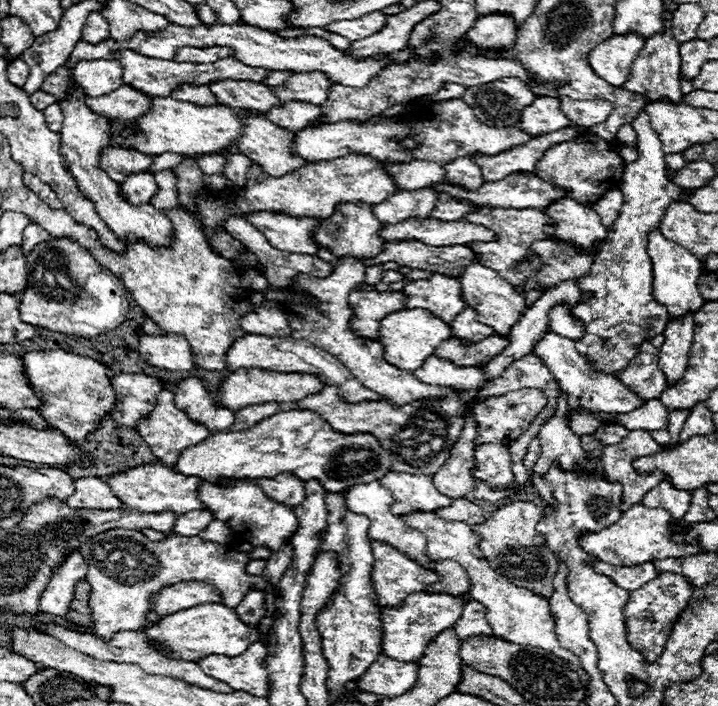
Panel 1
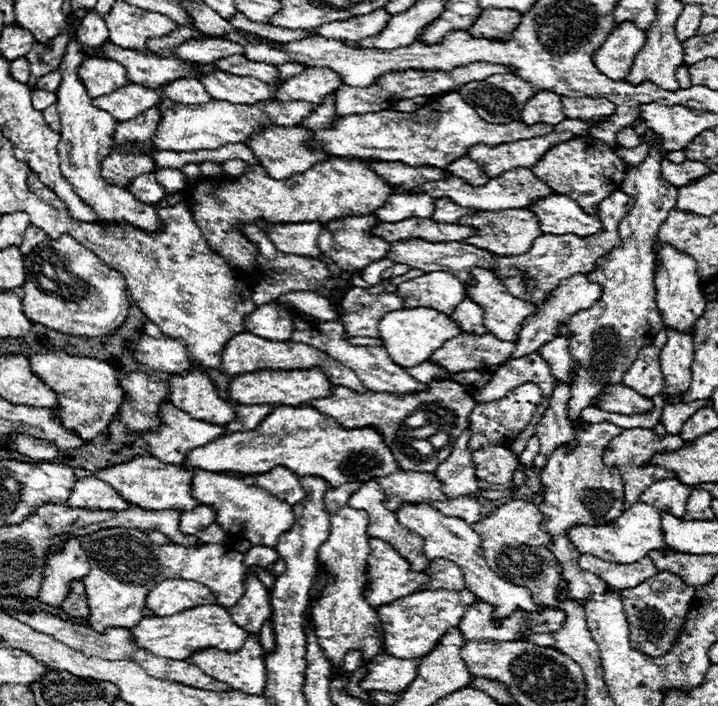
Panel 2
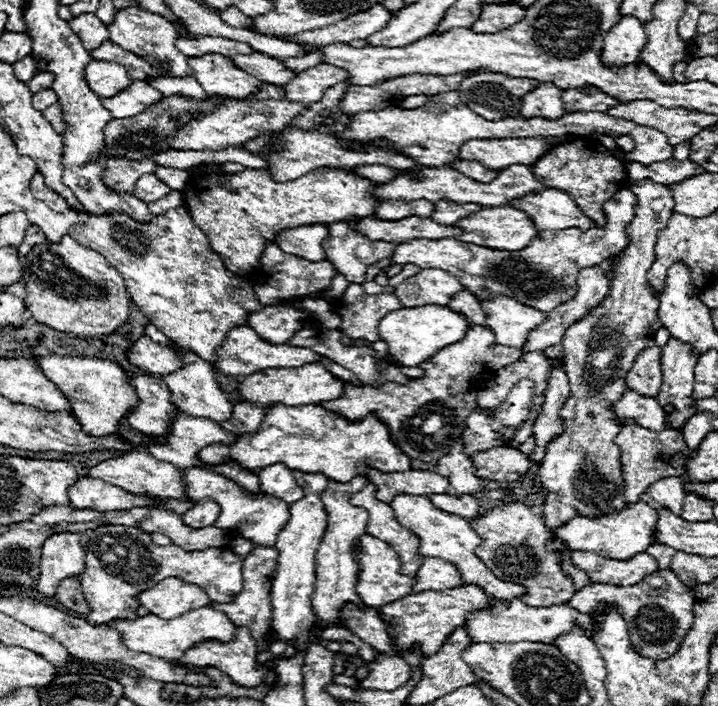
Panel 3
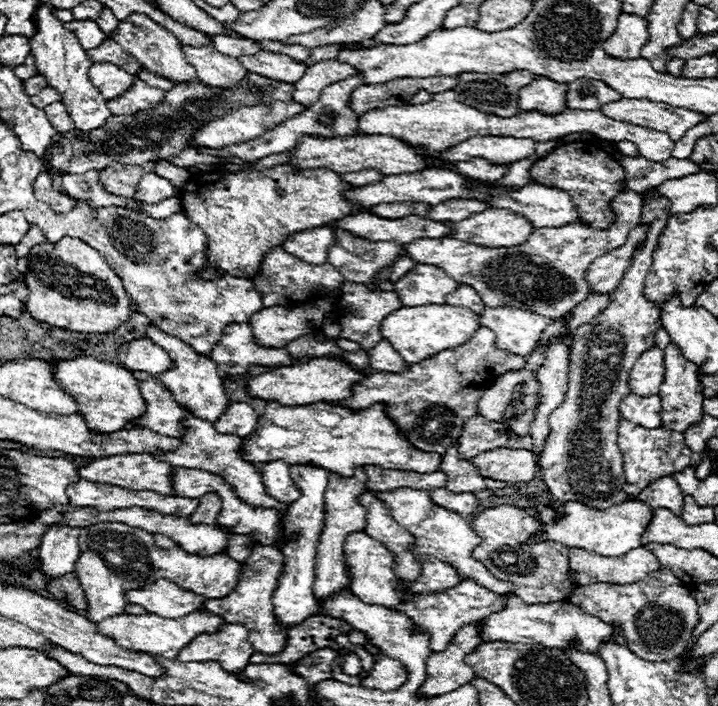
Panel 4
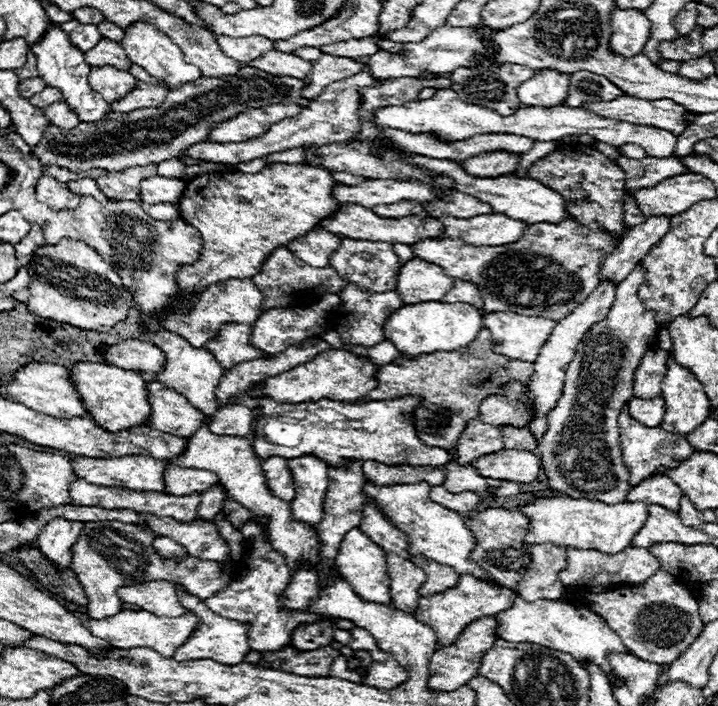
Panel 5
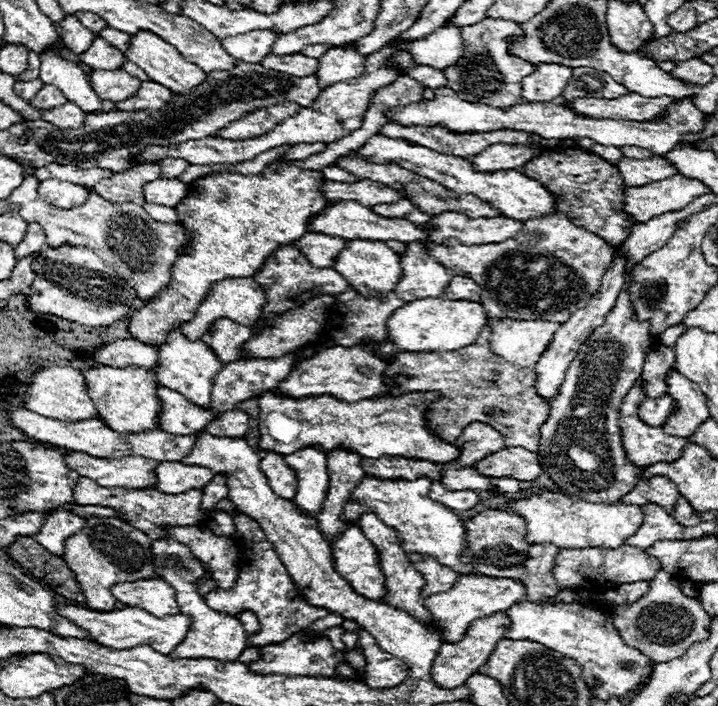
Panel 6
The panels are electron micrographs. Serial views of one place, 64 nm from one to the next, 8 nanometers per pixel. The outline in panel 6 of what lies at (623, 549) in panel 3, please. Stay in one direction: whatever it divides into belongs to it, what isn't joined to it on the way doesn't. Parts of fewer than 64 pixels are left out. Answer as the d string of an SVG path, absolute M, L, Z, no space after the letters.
M544 492L510 504L510 512L526 518L526 540L530 544L554 544L558 548L620 548L644 522L642 506L636 504L602 504L586 502L582 498L566 496L560 492Z

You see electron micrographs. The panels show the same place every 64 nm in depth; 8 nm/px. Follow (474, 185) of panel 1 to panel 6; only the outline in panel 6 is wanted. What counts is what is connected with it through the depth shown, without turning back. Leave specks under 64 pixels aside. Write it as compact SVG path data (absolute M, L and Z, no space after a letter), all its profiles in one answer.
M490 146L482 154L472 158L474 170L478 172L498 172L498 170L520 170L528 160L538 156L534 148L524 146Z

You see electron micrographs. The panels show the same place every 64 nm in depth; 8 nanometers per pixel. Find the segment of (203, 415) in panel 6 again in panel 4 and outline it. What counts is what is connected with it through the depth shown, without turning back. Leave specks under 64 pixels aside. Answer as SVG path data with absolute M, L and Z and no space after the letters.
M150 378L140 380L140 392L146 402L146 410L132 424L158 432L162 436L182 436L180 420L190 414L186 414L186 410L182 410L178 402L172 400L170 390L166 390L158 378Z

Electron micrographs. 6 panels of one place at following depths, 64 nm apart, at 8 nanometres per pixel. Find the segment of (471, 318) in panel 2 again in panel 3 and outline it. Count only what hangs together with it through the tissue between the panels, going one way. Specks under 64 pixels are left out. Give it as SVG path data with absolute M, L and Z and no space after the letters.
M462 290L462 294L458 294L458 298L454 298L450 302L450 308L454 312L460 312L468 326L484 326L484 310L480 306L480 300L468 292L468 290Z

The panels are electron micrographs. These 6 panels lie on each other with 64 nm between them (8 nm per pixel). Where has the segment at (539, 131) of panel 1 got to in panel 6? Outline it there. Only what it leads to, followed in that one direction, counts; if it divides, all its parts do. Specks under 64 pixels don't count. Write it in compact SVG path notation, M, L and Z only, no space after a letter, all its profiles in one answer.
M536 66L534 74L522 80L522 98L528 102L552 102L564 92L570 76L572 70L566 66Z

